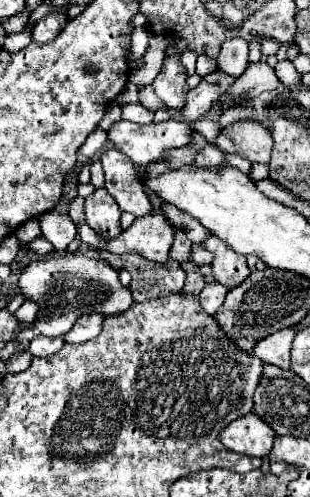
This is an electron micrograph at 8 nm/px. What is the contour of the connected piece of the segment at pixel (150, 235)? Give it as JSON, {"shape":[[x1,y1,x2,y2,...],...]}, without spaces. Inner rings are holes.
{"shape":[[150,213,144,217,136,217,128,229,122,231,114,239,104,240,89,227,86,221,79,223,77,232,81,240,90,247,106,249,110,253,126,253,134,251,154,263,166,263,170,243,174,239,174,229,160,213]]}

